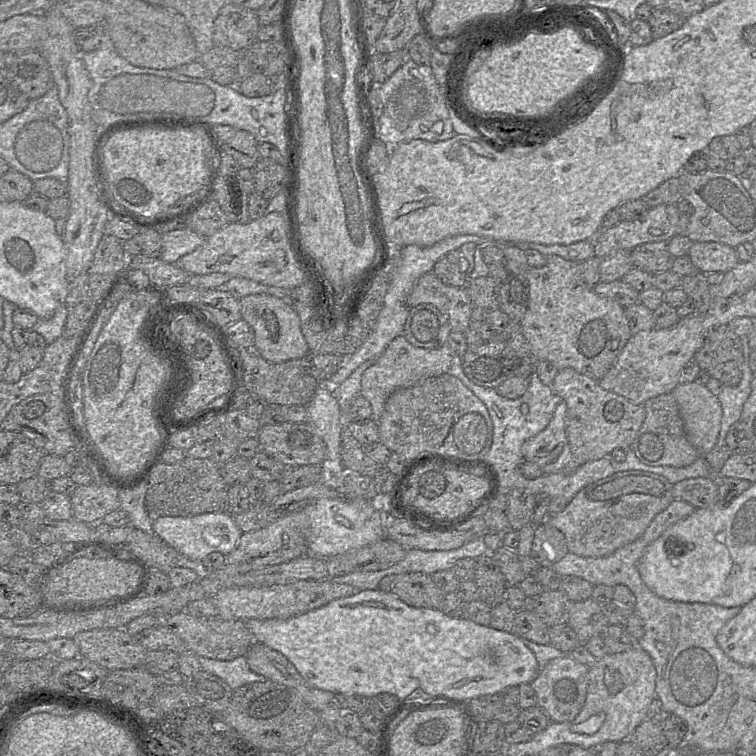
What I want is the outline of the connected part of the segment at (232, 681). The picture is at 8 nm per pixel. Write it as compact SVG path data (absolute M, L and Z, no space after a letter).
M198 657L201 670L215 675L223 680L232 690L238 689L246 684L263 682L267 679L253 672L247 663L246 657L237 657L230 661L220 661Z

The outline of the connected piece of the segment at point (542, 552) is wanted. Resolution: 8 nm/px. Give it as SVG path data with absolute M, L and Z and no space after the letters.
M545 522L535 526L531 557L540 566L552 567L567 553L566 539L559 529Z

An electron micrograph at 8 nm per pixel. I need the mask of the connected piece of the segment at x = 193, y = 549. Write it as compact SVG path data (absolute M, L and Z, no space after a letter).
M226 511L192 516L162 516L153 522L153 530L155 535L166 544L197 563L213 552L229 555L237 546L242 535L234 517Z

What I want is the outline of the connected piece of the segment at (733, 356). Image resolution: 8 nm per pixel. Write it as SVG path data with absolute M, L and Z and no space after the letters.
M719 325L705 338L694 360L723 386L737 387L743 377L743 347L741 338L729 327Z

